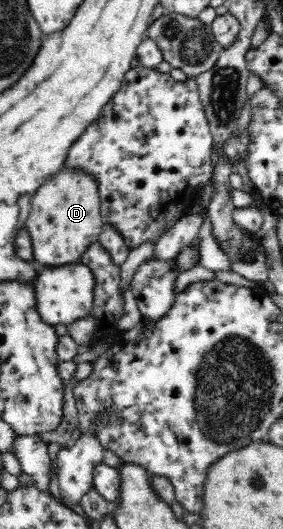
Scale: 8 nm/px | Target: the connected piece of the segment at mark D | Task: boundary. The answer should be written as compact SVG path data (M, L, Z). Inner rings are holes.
M65 168L38 188L25 220L26 230L31 236L33 258L40 268L78 263L88 248L97 242L103 224L95 180L85 172L66 171Z

